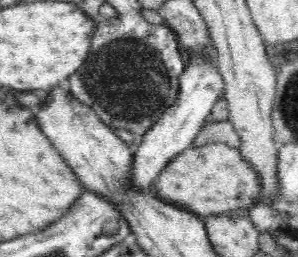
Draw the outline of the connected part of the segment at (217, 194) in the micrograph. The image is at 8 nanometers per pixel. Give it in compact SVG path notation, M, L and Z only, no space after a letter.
M209 143L189 147L177 154L155 178L153 195L171 202L201 218L220 215L231 210L249 211L261 201L261 179L249 162L235 148L223 143Z

